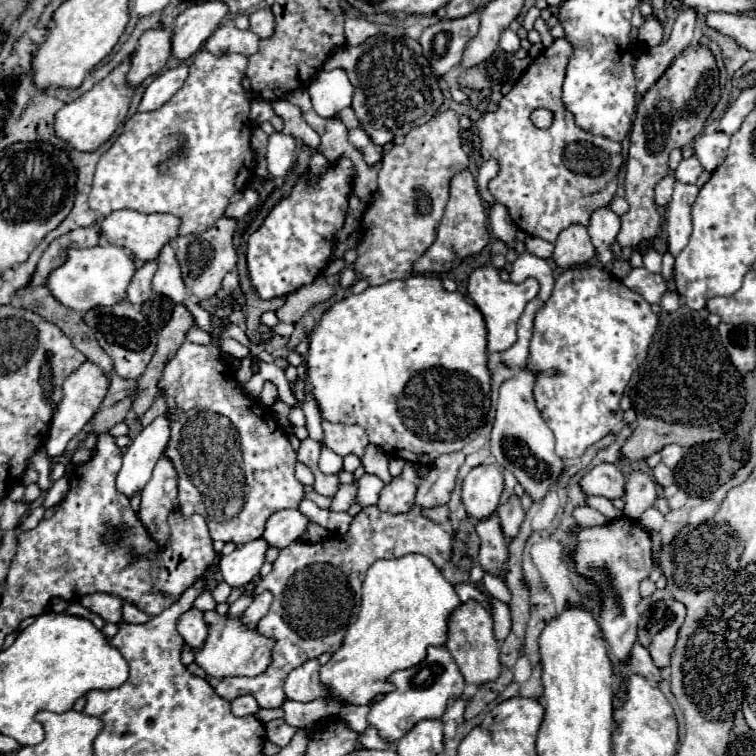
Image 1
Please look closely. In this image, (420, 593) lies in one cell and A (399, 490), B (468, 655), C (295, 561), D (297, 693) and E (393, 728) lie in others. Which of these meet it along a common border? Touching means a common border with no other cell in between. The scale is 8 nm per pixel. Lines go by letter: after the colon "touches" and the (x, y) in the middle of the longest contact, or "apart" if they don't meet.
A: apart
B: touches (447, 621)
C: touches (363, 580)
D: touches (319, 676)
E: touches (404, 669)

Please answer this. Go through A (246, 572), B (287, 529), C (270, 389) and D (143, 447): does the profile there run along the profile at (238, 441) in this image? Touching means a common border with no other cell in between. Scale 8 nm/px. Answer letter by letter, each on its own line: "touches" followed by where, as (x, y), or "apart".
A: touches (251, 540)
B: touches (271, 514)
C: touches (262, 405)
D: touches (169, 433)

